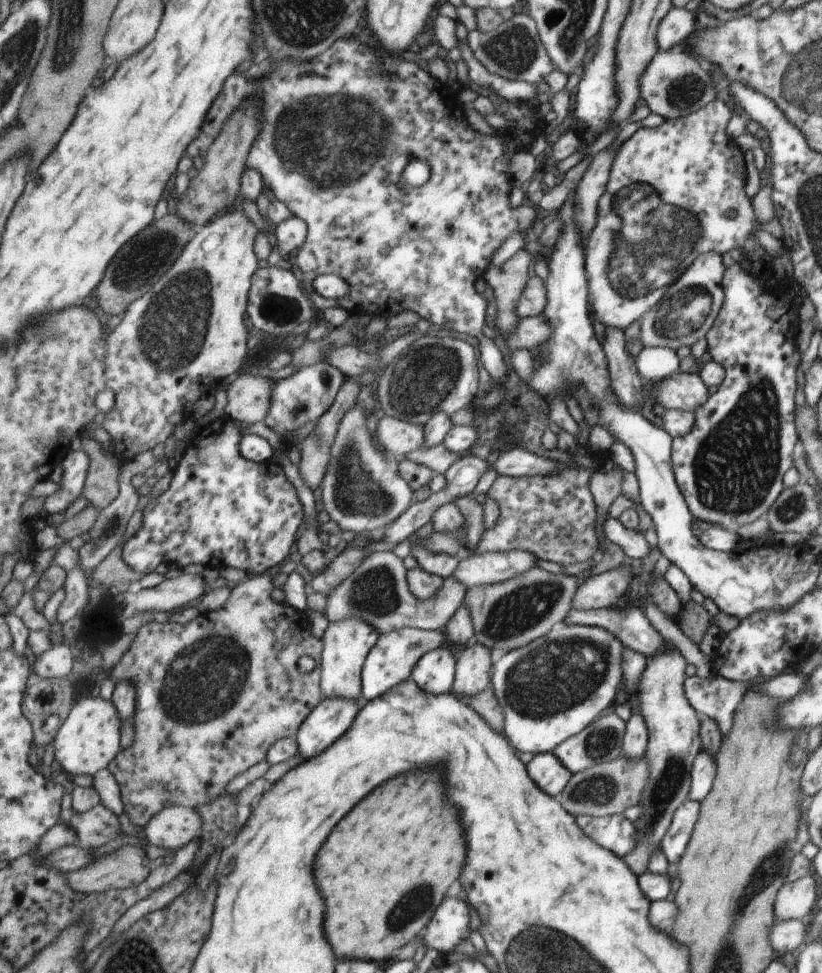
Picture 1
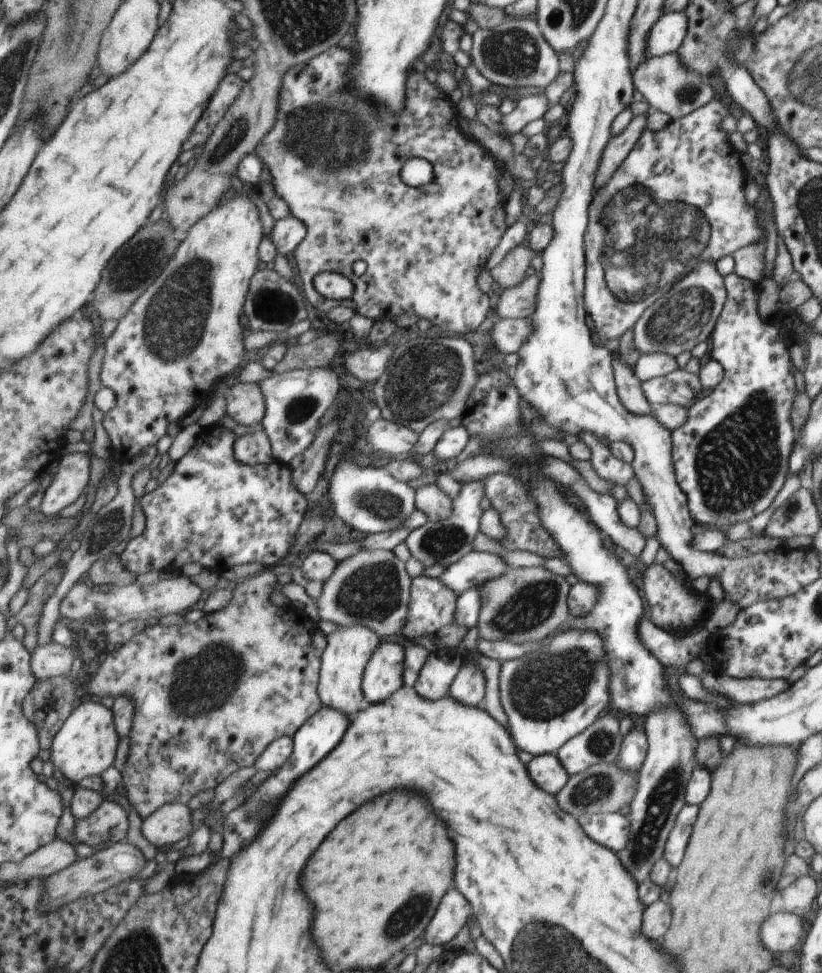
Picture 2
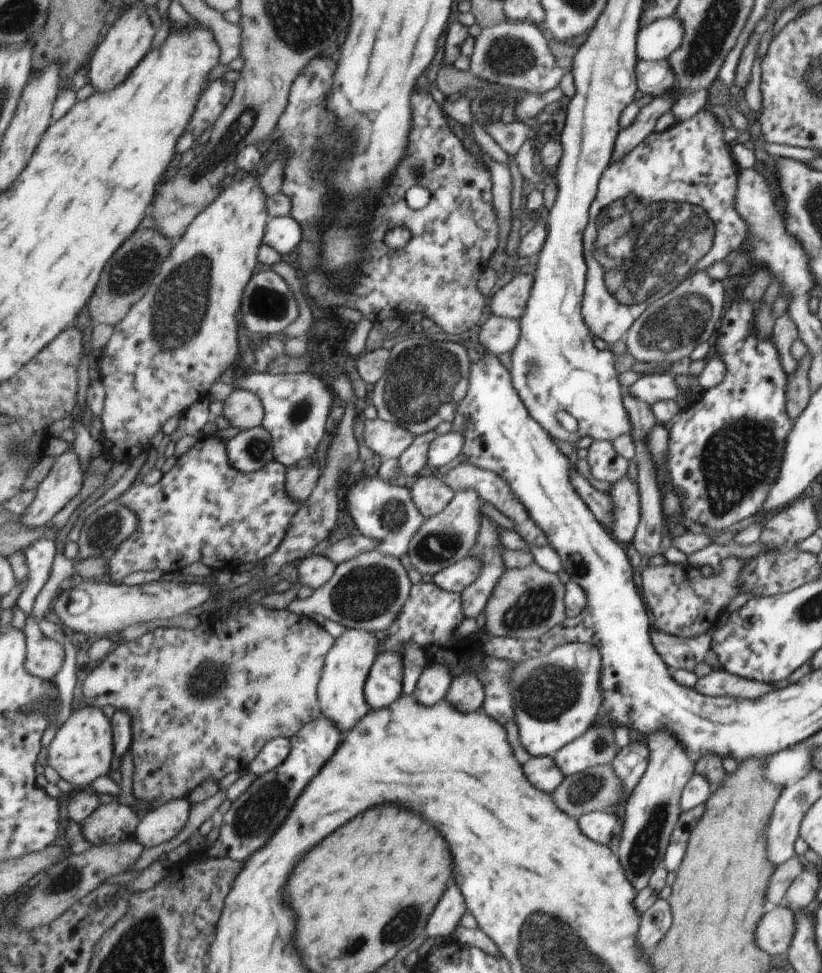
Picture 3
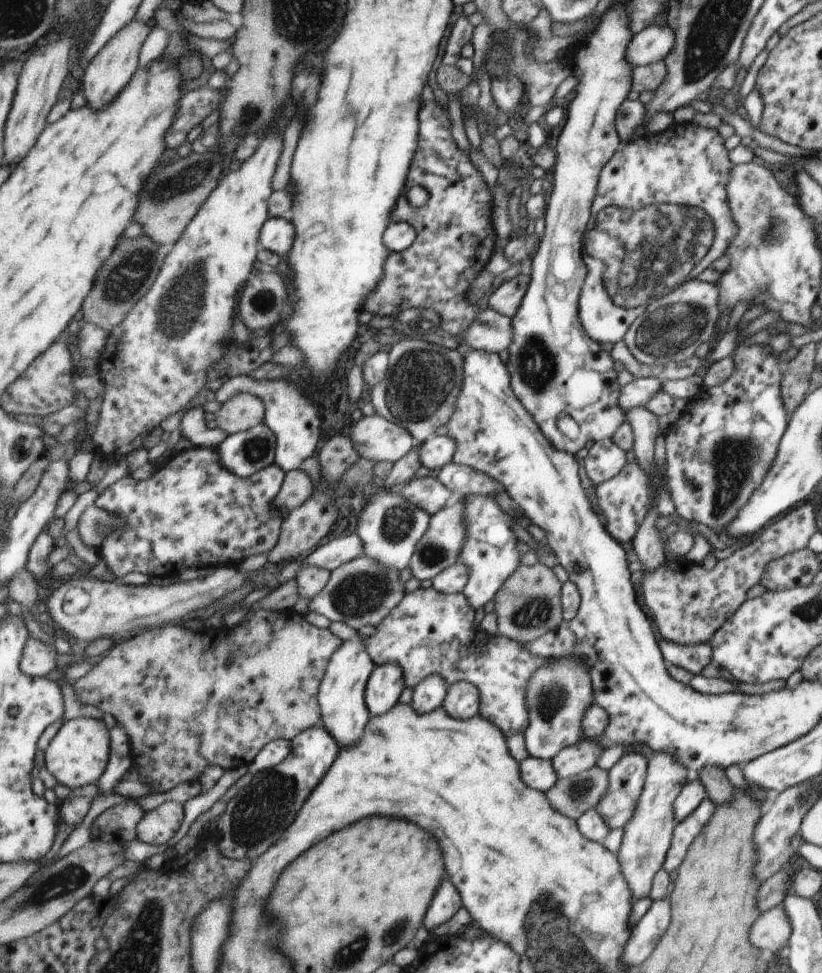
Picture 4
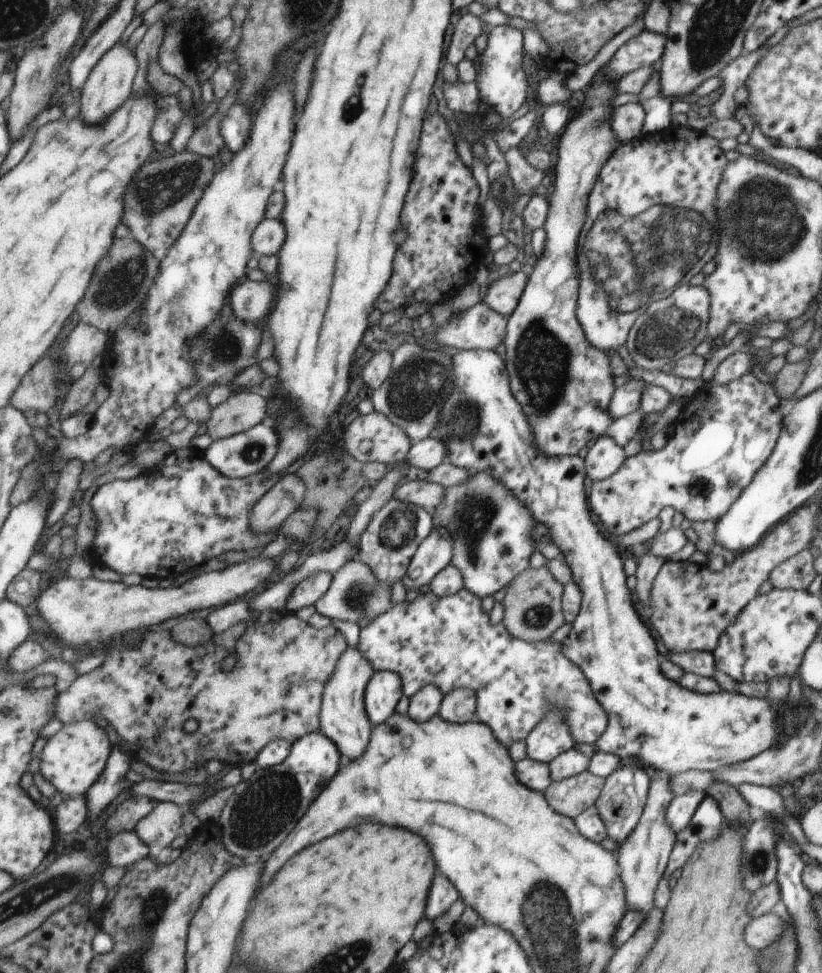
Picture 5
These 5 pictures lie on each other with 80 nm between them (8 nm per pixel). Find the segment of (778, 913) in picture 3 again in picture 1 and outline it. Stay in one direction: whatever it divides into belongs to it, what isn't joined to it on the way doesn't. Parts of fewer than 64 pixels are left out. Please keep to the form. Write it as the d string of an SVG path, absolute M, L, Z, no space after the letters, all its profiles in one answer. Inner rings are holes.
M785 918L775 921L769 929L768 939L778 954L795 950L806 937L806 927L799 919Z

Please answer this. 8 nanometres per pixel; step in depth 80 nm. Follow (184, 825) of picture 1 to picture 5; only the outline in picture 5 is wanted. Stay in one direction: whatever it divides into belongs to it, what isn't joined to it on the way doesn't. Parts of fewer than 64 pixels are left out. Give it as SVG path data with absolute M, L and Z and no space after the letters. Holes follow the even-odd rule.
M156 801L155 808L139 821L136 833L156 852L167 848L182 833L183 811L176 802Z

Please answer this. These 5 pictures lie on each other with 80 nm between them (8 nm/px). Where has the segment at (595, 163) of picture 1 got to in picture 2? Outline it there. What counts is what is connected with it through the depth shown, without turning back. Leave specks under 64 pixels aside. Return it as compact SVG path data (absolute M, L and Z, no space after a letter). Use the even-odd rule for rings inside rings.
M647 112L641 116L632 118L626 128L617 136L609 140L600 156L600 163L596 166L596 174L593 177L593 195L609 180L621 161L634 147L640 134L645 131L645 118Z

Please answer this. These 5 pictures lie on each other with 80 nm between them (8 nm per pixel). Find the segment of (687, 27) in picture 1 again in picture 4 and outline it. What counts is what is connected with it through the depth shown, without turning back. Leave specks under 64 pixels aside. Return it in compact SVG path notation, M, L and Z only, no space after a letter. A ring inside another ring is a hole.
M651 25L637 32L630 41L626 59L630 65L643 66L662 61L674 45L674 30L665 25Z

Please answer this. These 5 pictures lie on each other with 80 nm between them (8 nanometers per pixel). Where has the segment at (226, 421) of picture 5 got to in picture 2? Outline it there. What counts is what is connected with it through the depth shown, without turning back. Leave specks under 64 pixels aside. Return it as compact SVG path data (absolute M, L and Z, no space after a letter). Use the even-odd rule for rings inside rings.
M238 383L230 388L227 412L234 421L255 426L267 418L267 402L259 383Z

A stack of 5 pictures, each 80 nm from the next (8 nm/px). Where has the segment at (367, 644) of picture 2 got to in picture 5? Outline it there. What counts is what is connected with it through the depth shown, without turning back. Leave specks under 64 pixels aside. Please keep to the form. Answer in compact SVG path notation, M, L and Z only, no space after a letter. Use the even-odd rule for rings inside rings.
M349 647L337 663L327 687L324 688L320 731L340 748L344 761L359 759L369 744L372 724L364 709L364 688L372 678L372 672L372 665L360 653L360 649Z

